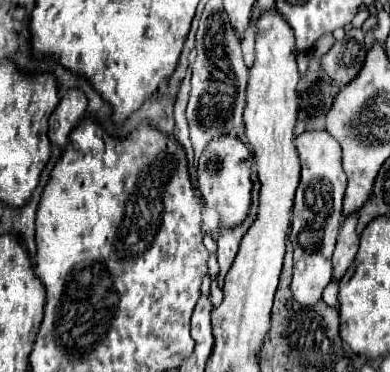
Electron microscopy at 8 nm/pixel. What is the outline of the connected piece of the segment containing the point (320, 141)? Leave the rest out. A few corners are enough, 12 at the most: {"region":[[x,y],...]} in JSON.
{"region":[[327,130],[295,138],[291,292],[321,300],[347,176]]}

